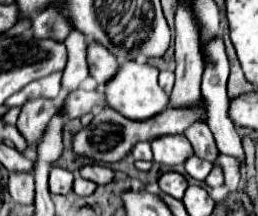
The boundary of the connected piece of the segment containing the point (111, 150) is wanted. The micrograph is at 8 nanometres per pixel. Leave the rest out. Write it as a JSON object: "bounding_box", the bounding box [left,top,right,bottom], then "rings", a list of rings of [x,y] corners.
{"bounding_box":[74,108,196,164],"rings":[[[104,108],[94,116],[90,126],[82,128],[74,136],[74,152],[78,156],[88,158],[94,164],[114,164],[124,160],[132,152],[134,144],[138,142],[152,142],[166,134],[182,134],[184,126],[188,126],[192,118],[196,118],[196,114],[184,114],[184,110],[168,108],[160,118],[152,118],[152,122],[128,122],[128,118],[124,118],[122,114],[116,114],[116,110]]]}

